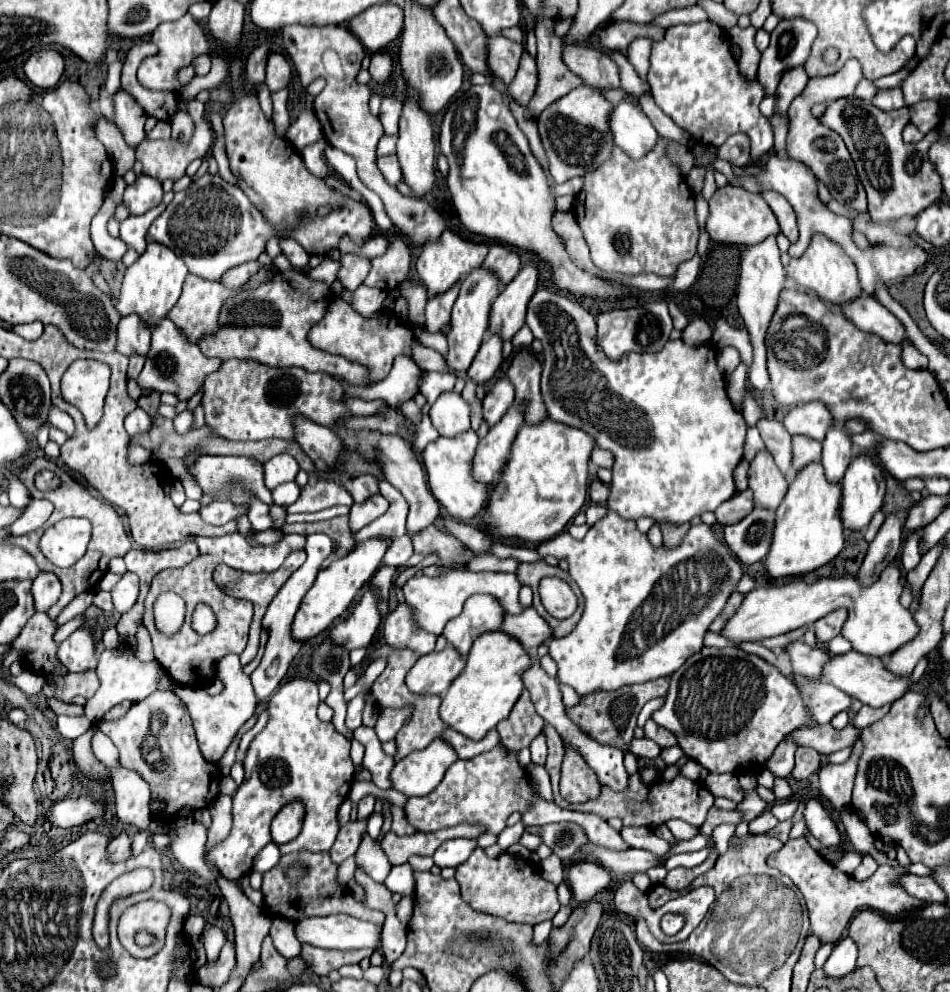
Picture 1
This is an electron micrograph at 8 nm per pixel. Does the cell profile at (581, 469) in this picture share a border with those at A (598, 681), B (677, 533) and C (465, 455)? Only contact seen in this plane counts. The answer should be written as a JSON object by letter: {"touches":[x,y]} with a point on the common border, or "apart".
{"A":{"touches":[549,538]},"B":"apart","C":{"touches":[487,502]}}

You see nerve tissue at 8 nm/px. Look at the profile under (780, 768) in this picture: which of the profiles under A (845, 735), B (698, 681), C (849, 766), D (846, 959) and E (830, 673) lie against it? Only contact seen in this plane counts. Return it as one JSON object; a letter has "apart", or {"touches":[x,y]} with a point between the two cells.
{"A":{"touches":[794,741]},"B":{"touches":[776,747]},"C":"apart","D":"apart","E":"apart"}

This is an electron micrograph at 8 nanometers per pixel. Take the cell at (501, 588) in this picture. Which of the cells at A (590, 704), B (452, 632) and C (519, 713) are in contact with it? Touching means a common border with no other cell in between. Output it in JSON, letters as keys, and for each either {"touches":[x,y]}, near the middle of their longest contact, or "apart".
{"A":"apart","B":{"touches":[467,600]},"C":"apart"}

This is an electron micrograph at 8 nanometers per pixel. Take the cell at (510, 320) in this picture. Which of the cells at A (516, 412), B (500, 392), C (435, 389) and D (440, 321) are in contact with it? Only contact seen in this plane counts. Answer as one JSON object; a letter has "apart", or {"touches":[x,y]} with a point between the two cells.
{"A":"apart","B":"apart","C":"apart","D":"apart"}

